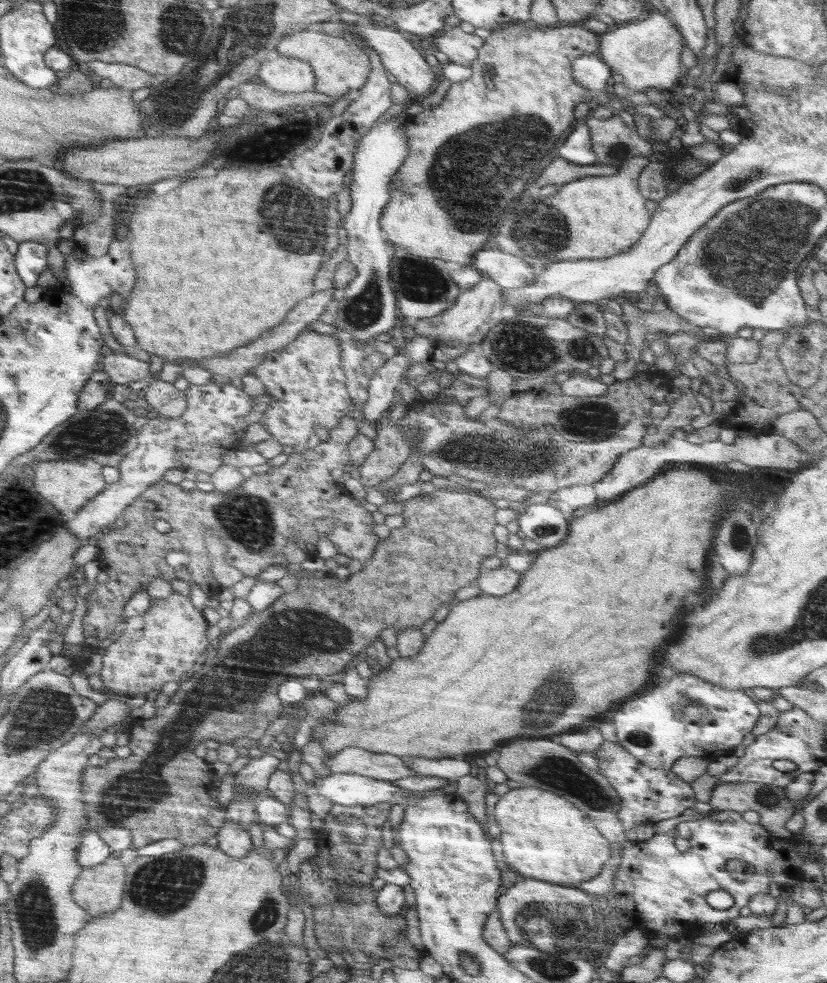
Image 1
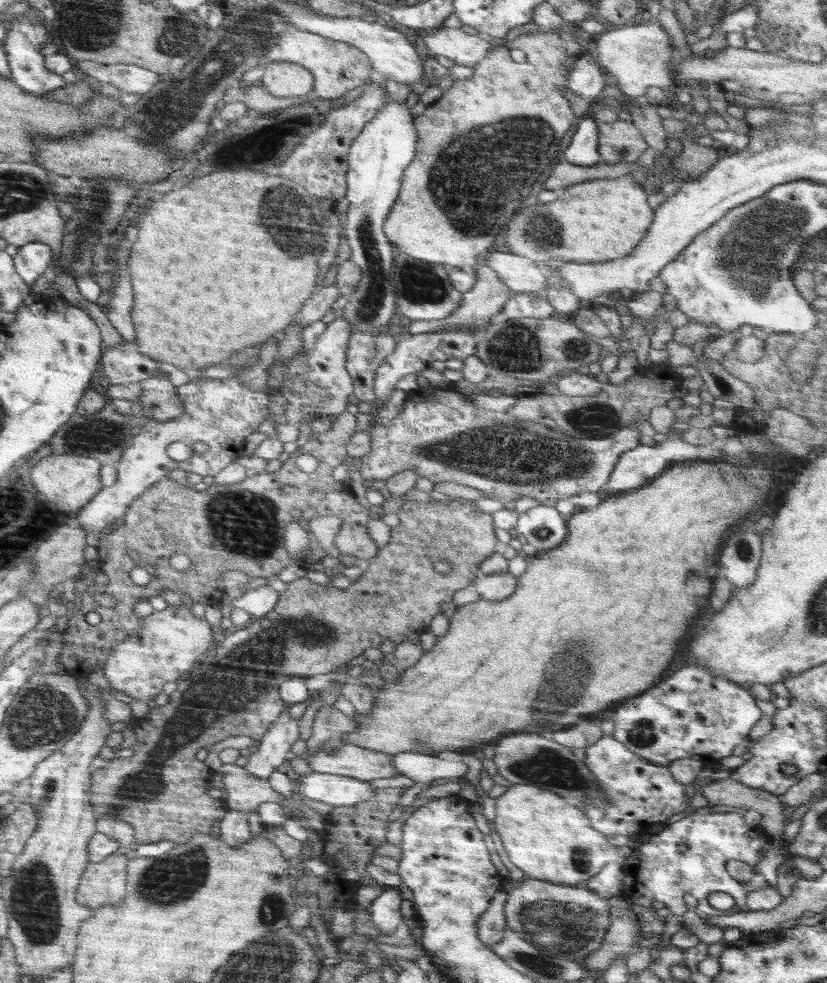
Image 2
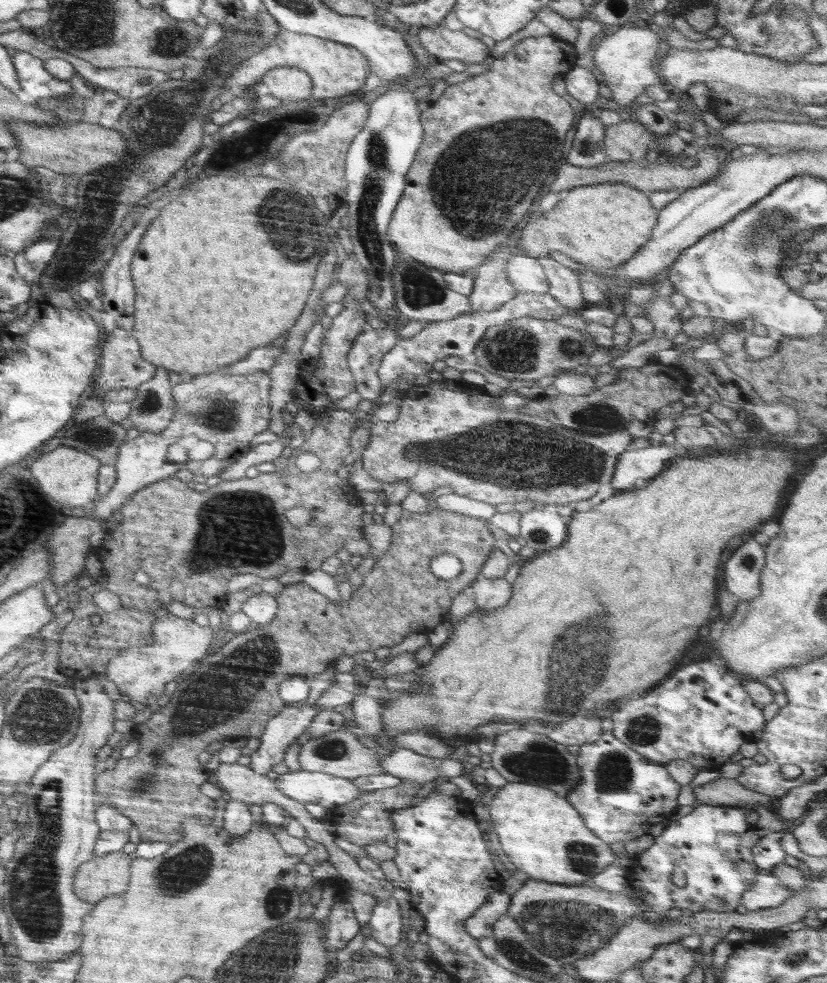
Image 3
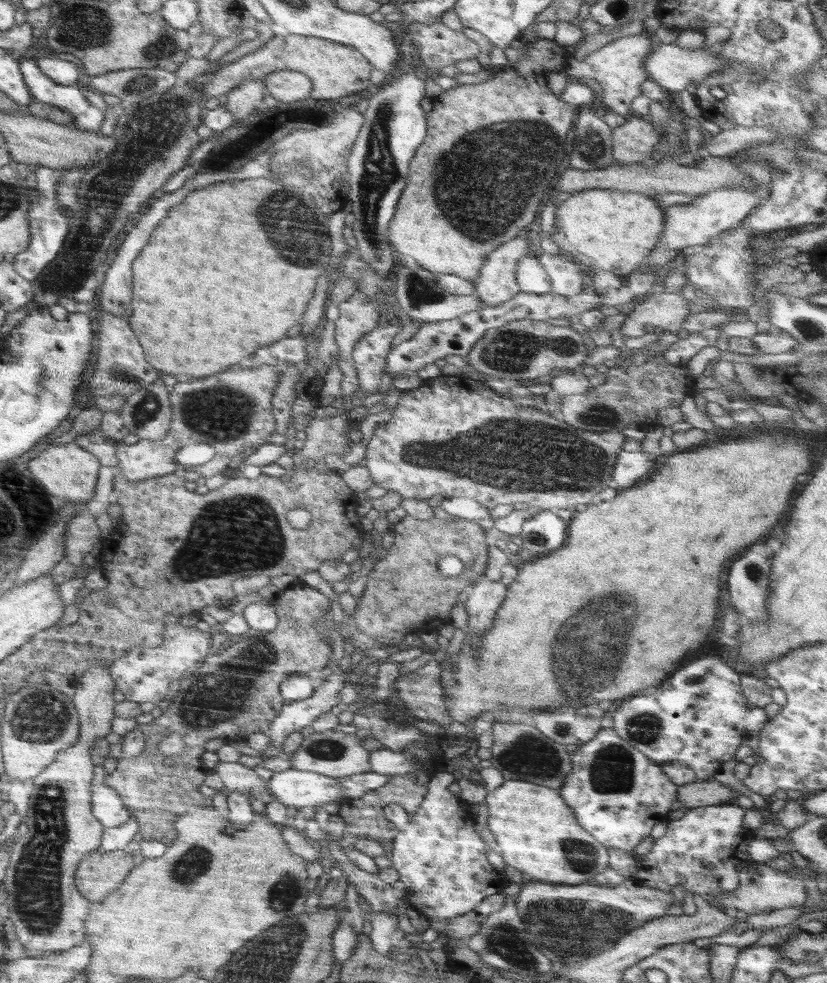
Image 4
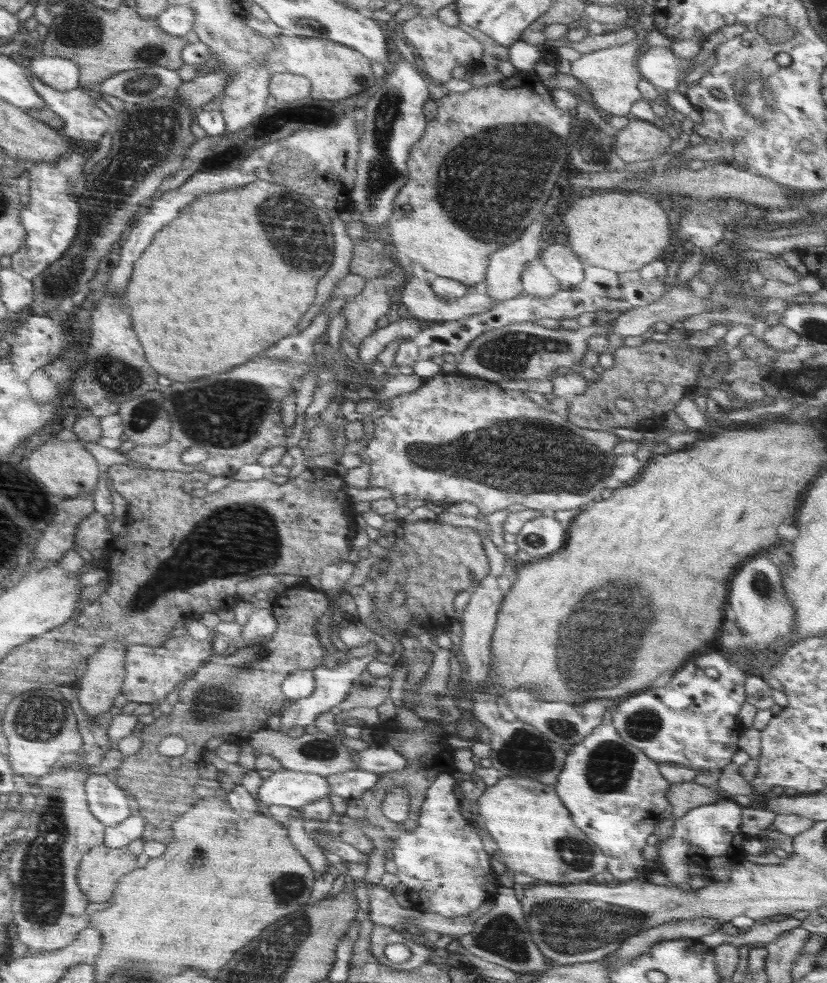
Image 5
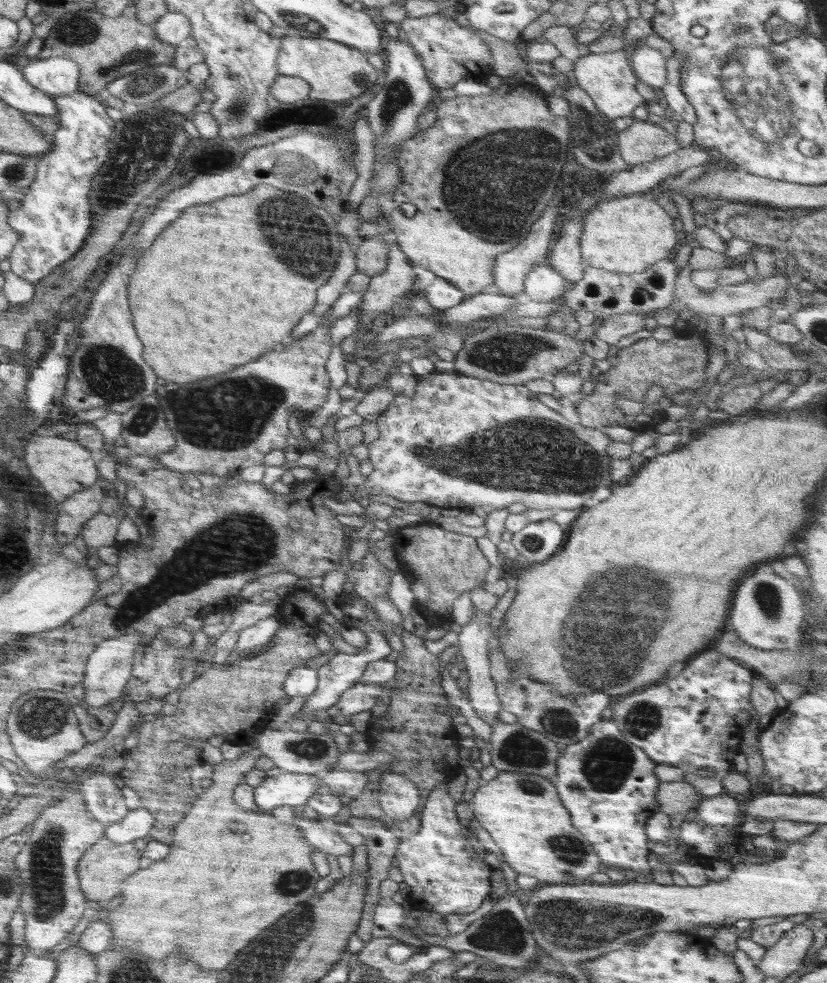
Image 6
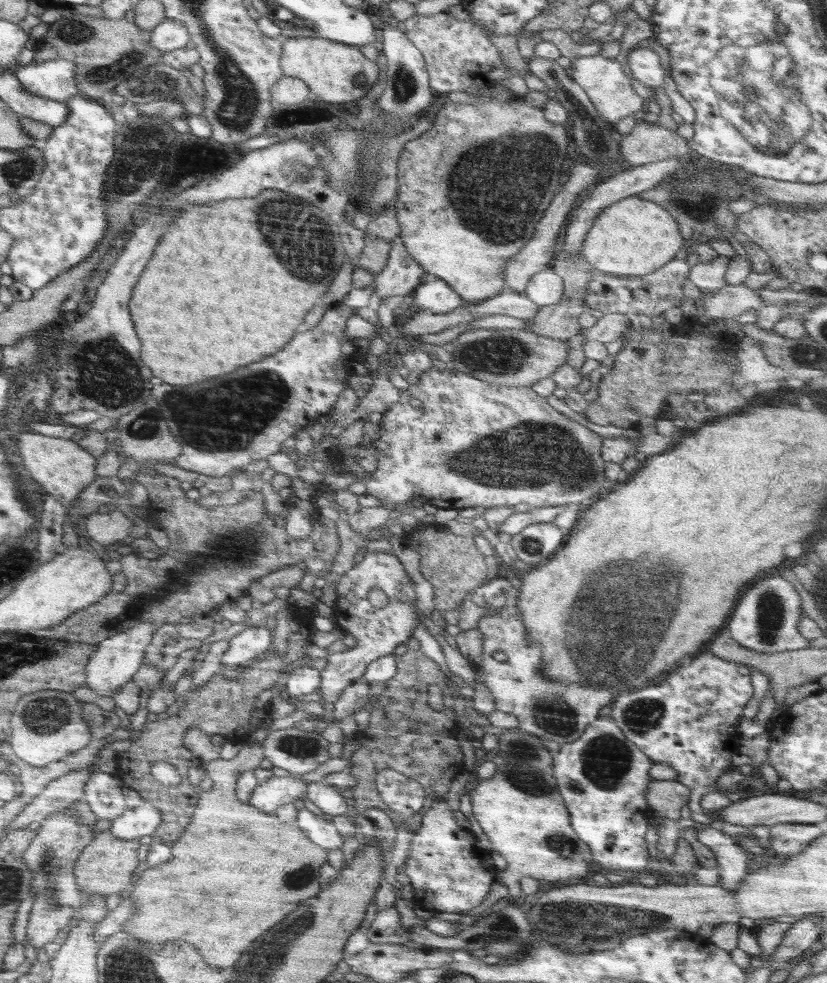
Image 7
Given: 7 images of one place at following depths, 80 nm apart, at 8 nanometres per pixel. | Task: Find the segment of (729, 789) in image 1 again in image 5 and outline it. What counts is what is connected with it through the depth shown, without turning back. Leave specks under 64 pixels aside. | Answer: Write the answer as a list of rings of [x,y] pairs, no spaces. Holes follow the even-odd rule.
[[[694,780],[670,783],[666,795],[669,802],[668,809],[672,811],[673,820],[682,818],[693,808],[712,804],[728,797],[723,790],[714,790],[709,786],[702,786]]]

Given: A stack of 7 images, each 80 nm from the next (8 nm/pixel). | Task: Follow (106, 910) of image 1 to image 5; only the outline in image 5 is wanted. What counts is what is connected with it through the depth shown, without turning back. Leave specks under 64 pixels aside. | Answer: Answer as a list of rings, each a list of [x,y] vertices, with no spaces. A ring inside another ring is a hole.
[[[104,844],[95,846],[84,857],[79,866],[78,884],[80,891],[87,896],[92,903],[105,903],[111,901],[112,894],[118,888],[119,882],[137,870],[136,854],[128,849],[128,846],[122,845],[120,848],[110,848]]]

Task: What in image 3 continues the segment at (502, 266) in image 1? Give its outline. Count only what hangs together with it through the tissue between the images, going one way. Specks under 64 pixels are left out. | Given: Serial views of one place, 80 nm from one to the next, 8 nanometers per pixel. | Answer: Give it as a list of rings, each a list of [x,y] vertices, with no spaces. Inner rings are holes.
[[[513,255],[507,260],[505,271],[512,286],[519,292],[546,293],[547,276],[537,257]]]

